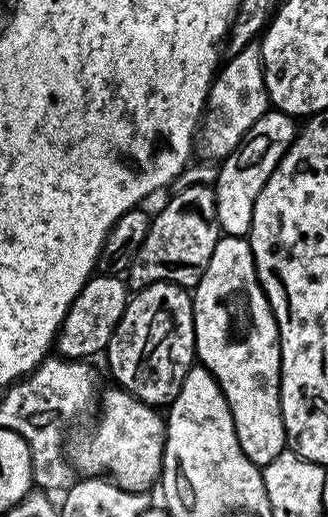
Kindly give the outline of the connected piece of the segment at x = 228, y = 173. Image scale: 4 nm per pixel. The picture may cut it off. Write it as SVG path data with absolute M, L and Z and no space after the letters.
M271 107L237 143L237 147L228 157L222 158L218 166L219 174L213 180L215 202L217 203L217 219L219 228L228 237L247 237L253 223L253 203L257 203L257 195L261 195L261 187L269 183L269 175L281 163L285 151L293 143L297 132L296 118L282 113L280 109Z

